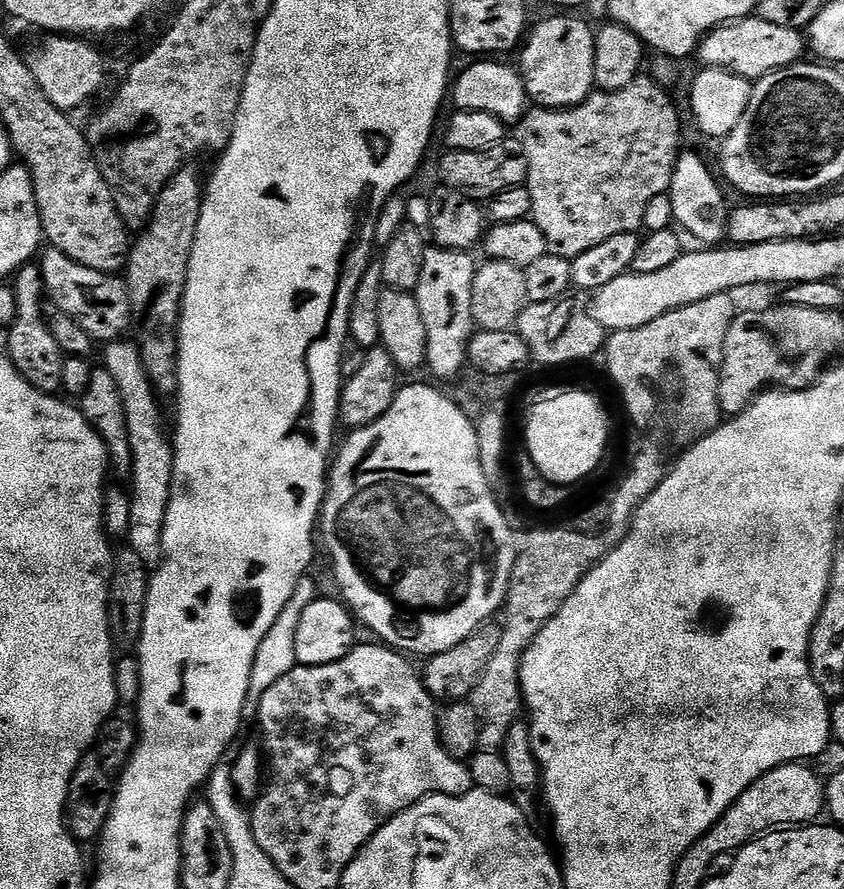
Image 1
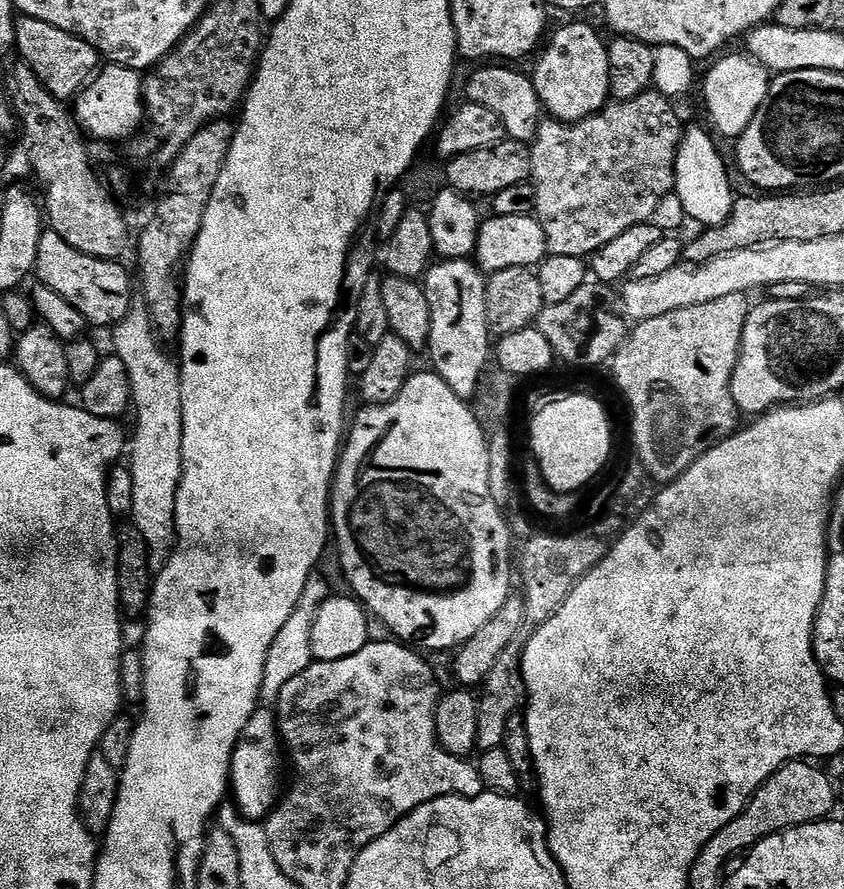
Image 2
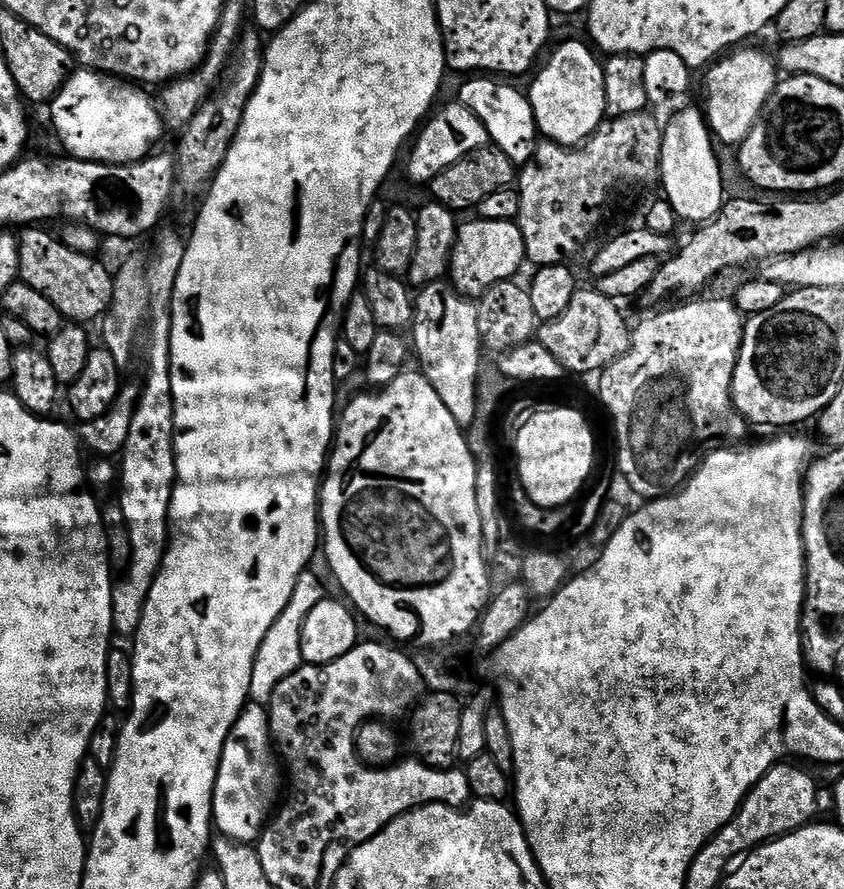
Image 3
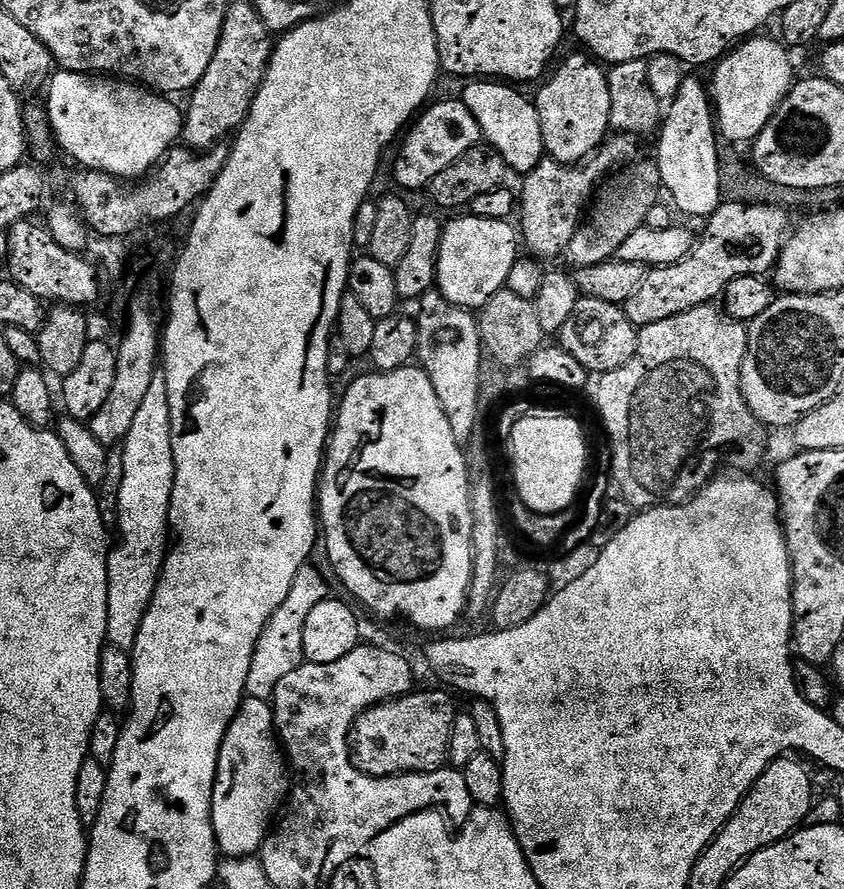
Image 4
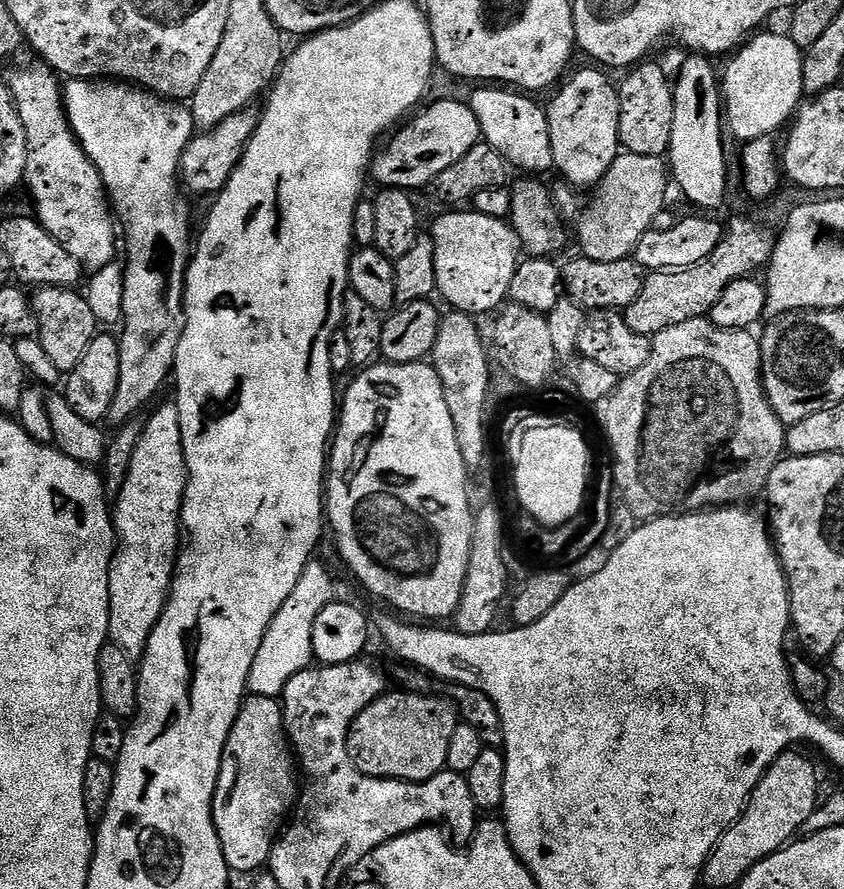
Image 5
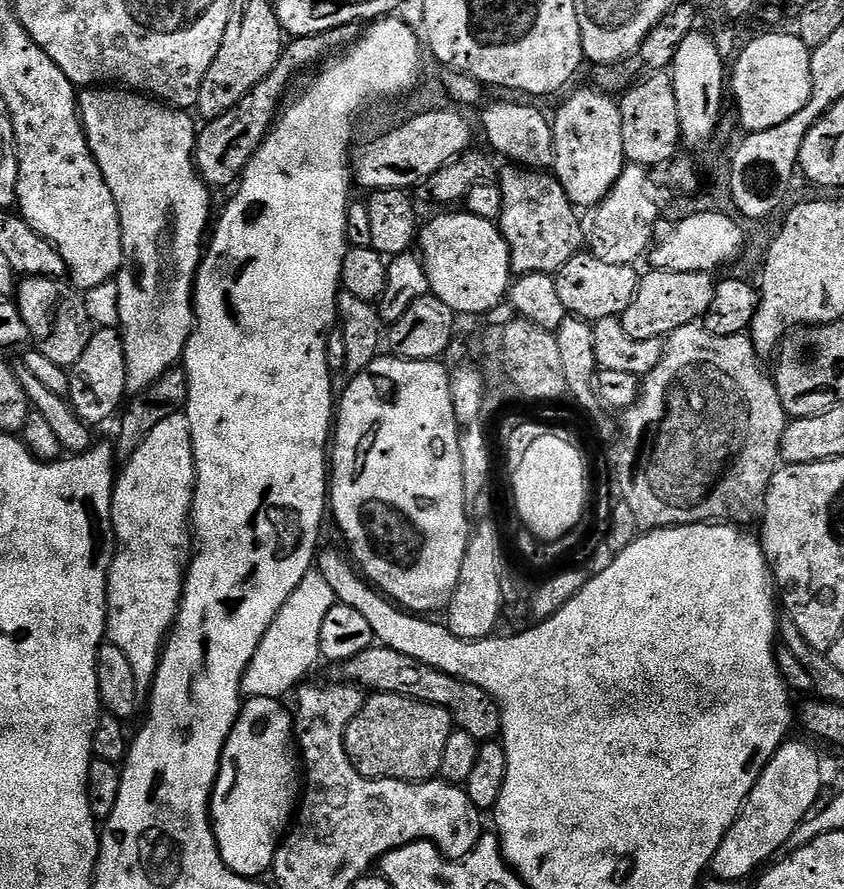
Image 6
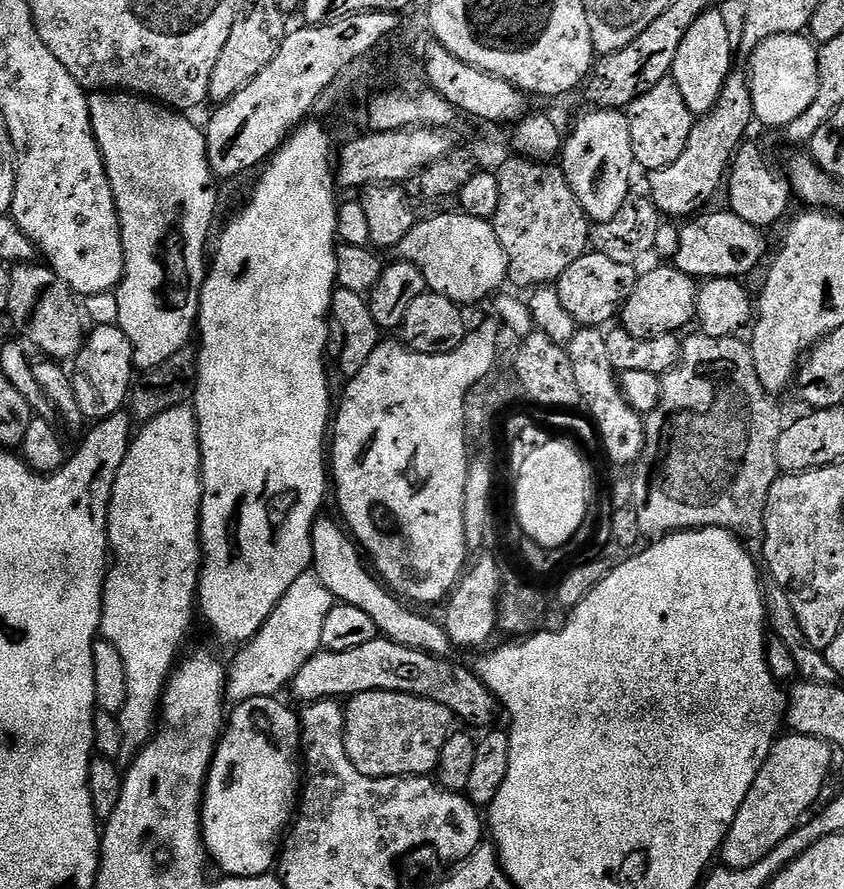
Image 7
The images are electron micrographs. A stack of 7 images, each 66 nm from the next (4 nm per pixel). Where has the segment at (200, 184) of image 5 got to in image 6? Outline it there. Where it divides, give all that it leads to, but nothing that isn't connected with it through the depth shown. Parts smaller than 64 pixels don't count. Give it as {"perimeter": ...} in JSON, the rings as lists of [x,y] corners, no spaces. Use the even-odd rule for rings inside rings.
{"perimeter":[[[359,23],[343,24],[329,32],[323,32],[321,36],[298,36],[285,47],[278,66],[238,106],[231,108],[226,114],[222,114],[216,120],[207,121],[199,129],[196,138],[196,171],[204,179],[209,189],[216,188],[231,189],[239,181],[244,167],[250,162],[250,158],[264,144],[268,136],[268,130],[272,127],[281,107],[280,99],[288,88],[295,72],[308,68],[311,64],[319,65],[325,59],[324,52],[336,54],[356,43],[362,35]],[[324,56],[324,57],[323,57]],[[321,59],[321,60],[320,60]],[[320,60],[320,61],[319,61]],[[280,104],[280,105],[279,105]],[[277,107],[277,108],[276,108]]]}

